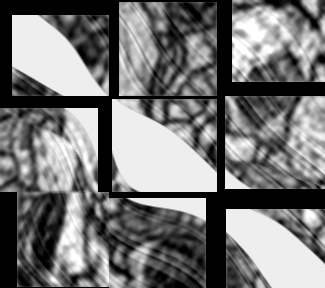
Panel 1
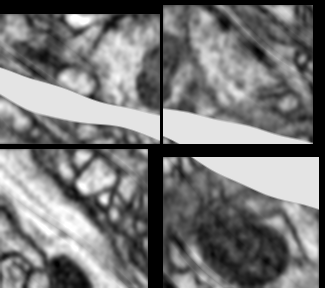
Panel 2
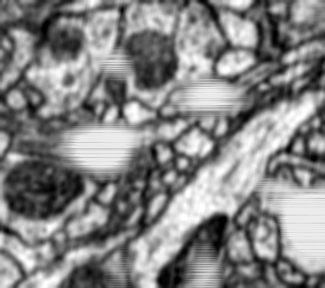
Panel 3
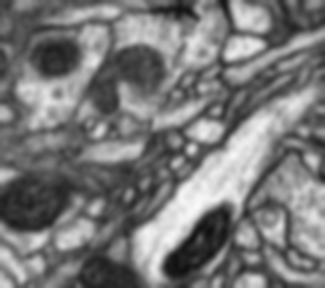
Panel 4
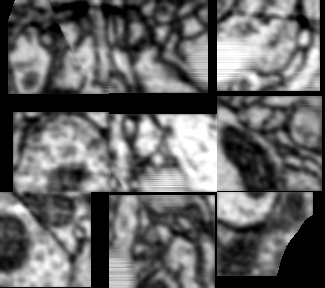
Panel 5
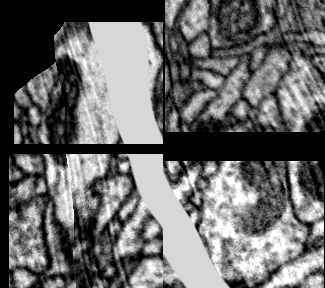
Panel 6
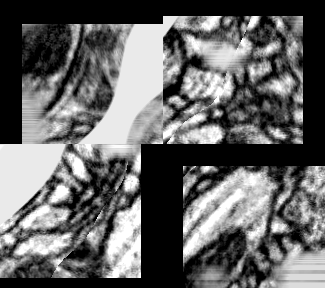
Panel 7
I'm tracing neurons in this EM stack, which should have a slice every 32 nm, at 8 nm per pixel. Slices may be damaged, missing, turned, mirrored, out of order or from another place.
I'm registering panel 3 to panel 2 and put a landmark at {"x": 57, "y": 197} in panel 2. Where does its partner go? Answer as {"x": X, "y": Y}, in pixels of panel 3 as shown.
{"x": 227, "y": 155}

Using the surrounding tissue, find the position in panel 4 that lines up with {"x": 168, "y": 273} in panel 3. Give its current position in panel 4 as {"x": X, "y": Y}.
{"x": 177, "y": 259}

